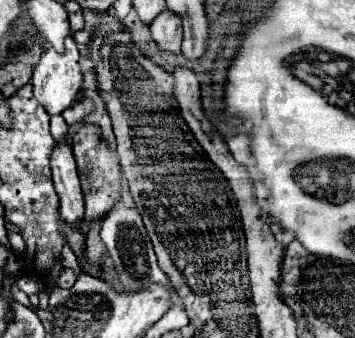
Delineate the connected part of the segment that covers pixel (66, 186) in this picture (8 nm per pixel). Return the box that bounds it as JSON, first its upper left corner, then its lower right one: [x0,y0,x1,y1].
[51,143,83,227]

